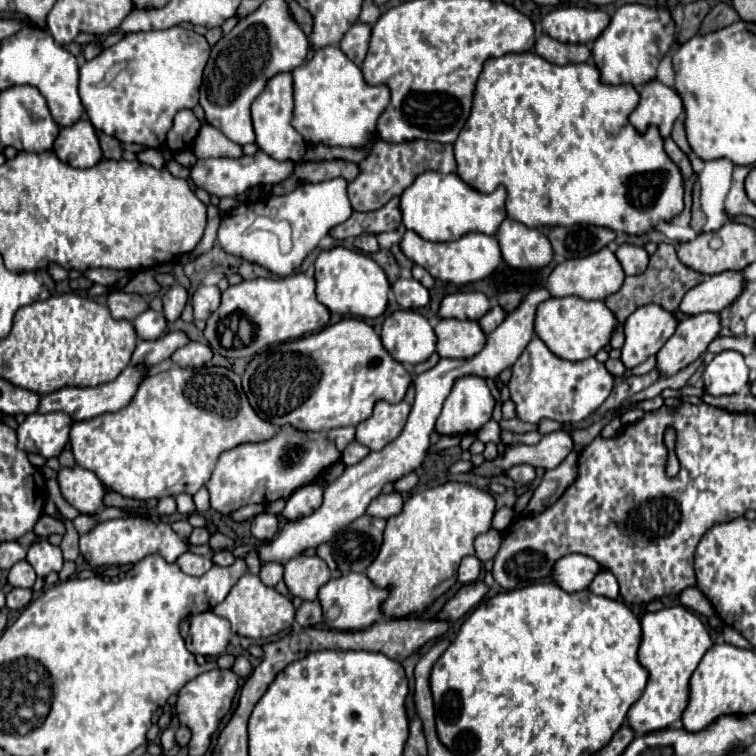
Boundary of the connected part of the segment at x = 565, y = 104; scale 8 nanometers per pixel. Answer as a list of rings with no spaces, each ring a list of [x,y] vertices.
[[[520,52],[520,54],[506,54],[502,58],[490,58],[484,64],[484,72],[476,84],[474,98],[472,98],[472,112],[460,132],[460,136],[454,142],[454,156],[456,156],[456,174],[478,192],[492,192],[496,186],[504,186],[508,192],[506,198],[506,214],[510,220],[516,220],[528,228],[544,228],[544,226],[574,226],[574,224],[592,224],[592,226],[606,226],[614,232],[626,232],[626,234],[644,234],[658,222],[666,222],[682,212],[684,208],[684,188],[682,188],[682,174],[680,168],[666,156],[664,152],[664,140],[660,138],[658,130],[650,126],[646,134],[638,134],[636,128],[628,122],[630,112],[636,108],[640,96],[630,84],[600,84],[600,72],[594,64],[582,62],[582,64],[564,64],[556,66],[540,58],[536,52]]]

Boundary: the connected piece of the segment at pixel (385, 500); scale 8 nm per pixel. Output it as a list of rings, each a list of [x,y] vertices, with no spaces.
[[[390,492],[390,494],[380,494],[376,496],[368,508],[366,508],[366,514],[368,516],[378,516],[378,518],[384,518],[388,520],[390,516],[396,516],[402,512],[402,496],[398,492]]]

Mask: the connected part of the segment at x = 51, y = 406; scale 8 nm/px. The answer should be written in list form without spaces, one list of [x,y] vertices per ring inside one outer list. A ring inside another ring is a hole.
[[[128,366],[114,382],[100,384],[100,386],[94,386],[94,388],[62,388],[62,390],[56,390],[56,392],[46,394],[46,396],[40,398],[40,406],[38,406],[36,412],[40,412],[40,414],[46,414],[46,412],[64,412],[64,414],[70,416],[72,422],[90,420],[90,418],[96,418],[96,416],[106,414],[106,412],[118,412],[136,394],[136,388],[140,384],[142,374],[144,374],[142,366]]]

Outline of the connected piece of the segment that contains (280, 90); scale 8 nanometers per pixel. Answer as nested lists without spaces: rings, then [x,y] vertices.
[[[278,74],[274,76],[264,92],[254,100],[252,104],[252,122],[254,122],[254,134],[256,134],[256,146],[272,156],[274,160],[292,160],[294,164],[302,162],[306,154],[306,142],[304,138],[292,128],[292,76],[290,74]]]

